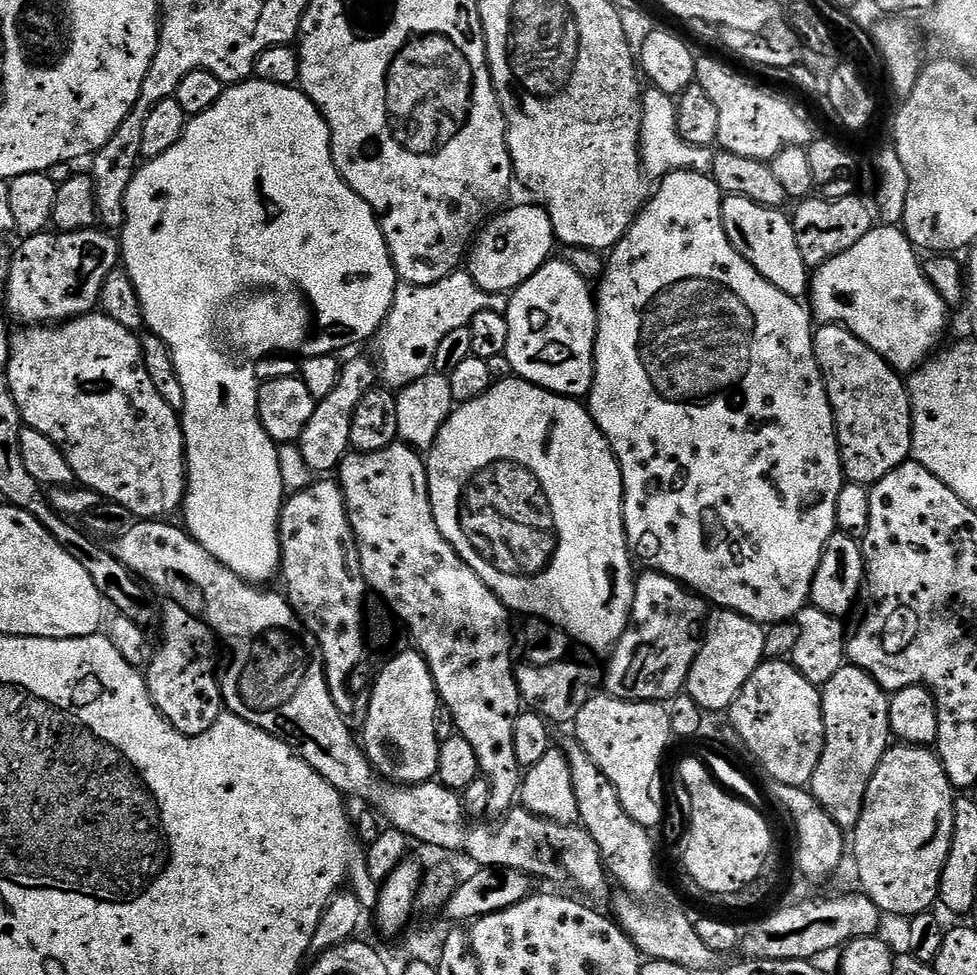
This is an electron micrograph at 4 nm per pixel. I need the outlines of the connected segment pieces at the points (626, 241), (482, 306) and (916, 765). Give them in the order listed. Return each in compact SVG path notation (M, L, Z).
M672 172L655 185L656 193L647 197L644 209L626 234L607 253L608 265L595 293L596 341L594 378L586 397L592 421L602 430L622 470L624 487L624 533L629 553L644 563L645 569L661 572L678 580L705 601L713 600L720 610L737 612L761 626L795 621L809 603L812 579L824 553L826 542L837 531L836 503L840 487L846 482L840 465L836 423L824 385L824 375L814 354L814 317L797 297L782 294L732 245L724 229L722 206L725 193L702 172Z
M439 280L433 284L418 284L409 287L407 290L397 291L392 308L388 312L388 318L384 321L384 327L379 333L380 340L380 356L384 361L378 364L378 376L381 381L389 389L399 390L410 386L414 382L418 382L418 378L429 375L433 371L432 363L434 362L434 354L438 350L438 342L442 342L446 331L446 323L444 320L452 320L459 314L461 321L467 322L474 318L474 314L478 314L482 310L494 310L495 312L507 313L509 297L502 292L482 292L479 290L471 290L464 296L464 305L459 308L456 304L444 300L445 281Z
M897 743L889 747L885 752L882 762L874 770L874 778L870 778L870 786L866 790L866 798L862 806L862 818L858 818L856 827L850 836L850 856L856 859L856 876L860 879L863 895L869 896L880 908L881 913L892 916L904 916L911 918L919 916L921 912L929 911L937 903L940 894L940 879L942 870L946 866L946 858L950 854L950 842L952 841L952 831L954 830L954 789L948 780L948 775L944 769L944 761L940 760L936 752L931 747L915 748L913 744Z

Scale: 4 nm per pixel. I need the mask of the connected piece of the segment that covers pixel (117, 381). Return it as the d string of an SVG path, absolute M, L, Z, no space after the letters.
M89 314L78 316L75 320L65 320L53 323L51 326L24 326L20 333L13 335L10 340L11 348L8 354L8 382L14 402L20 411L23 423L29 428L38 430L50 442L58 446L58 450L66 458L73 477L83 487L94 490L104 500L113 500L118 506L126 506L126 510L132 512L133 517L143 520L155 520L157 518L171 517L172 511L179 509L184 502L184 490L186 487L186 461L184 458L184 429L181 417L177 409L170 405L154 390L154 382L150 382L150 374L146 374L140 349L140 336L137 333L126 330L126 326L118 326L110 317L103 314Z

